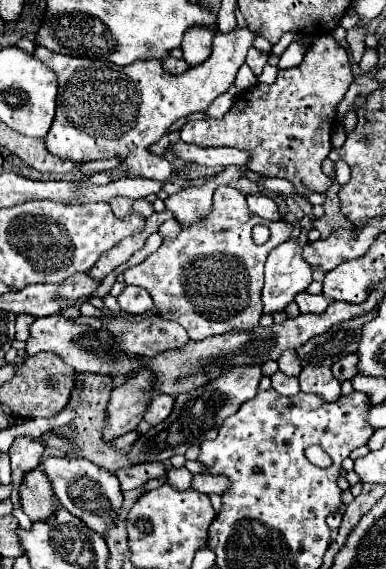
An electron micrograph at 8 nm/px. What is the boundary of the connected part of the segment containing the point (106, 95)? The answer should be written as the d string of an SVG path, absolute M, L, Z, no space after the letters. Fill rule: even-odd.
M237 27L229 33L217 31L211 57L197 67L189 67L181 75L167 73L159 61L137 61L129 67L117 67L101 59L71 57L45 47L35 47L35 57L53 67L59 79L57 113L49 135L45 137L47 149L57 157L75 163L121 155L123 167L133 177L159 181L169 179L173 173L171 163L165 157L153 155L147 147L157 143L167 133L171 123L193 111L205 111L213 99L233 85L255 37L257 33L249 27ZM113 85L119 87L117 93Z

